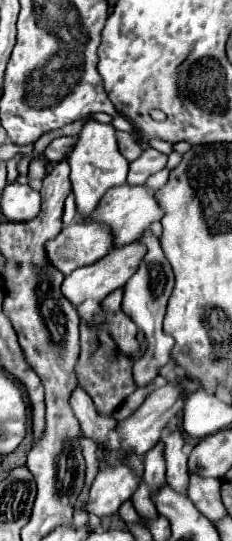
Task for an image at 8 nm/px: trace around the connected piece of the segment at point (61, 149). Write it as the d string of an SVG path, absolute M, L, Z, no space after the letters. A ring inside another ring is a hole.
M62 136L62 138L54 138L50 142L50 146L44 150L44 156L50 162L60 162L60 158L66 158L72 150L74 150L76 138L74 136Z

